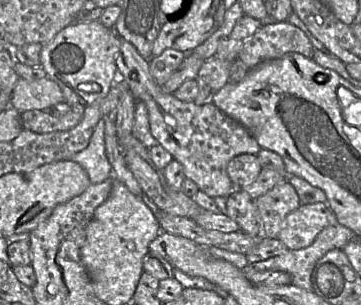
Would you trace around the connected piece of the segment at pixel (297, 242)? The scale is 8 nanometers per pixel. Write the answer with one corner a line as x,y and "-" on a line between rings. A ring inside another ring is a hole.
327,202
300,204
286,216
277,238
289,249
308,247
327,226
330,207

